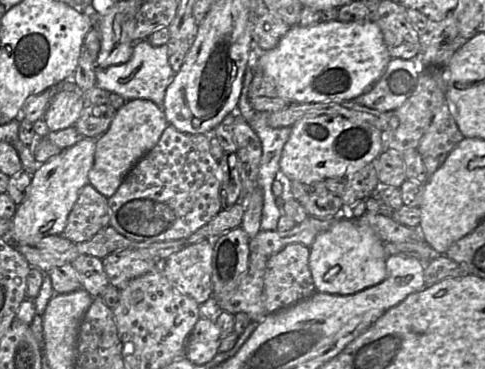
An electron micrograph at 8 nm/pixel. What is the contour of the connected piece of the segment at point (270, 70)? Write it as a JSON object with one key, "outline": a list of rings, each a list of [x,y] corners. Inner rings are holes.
{"outline":[[[371,20],[358,22],[326,21],[302,27],[293,26],[271,50],[258,59],[272,80],[278,95],[289,103],[352,101],[370,89],[383,75],[391,56],[380,28]]]}

